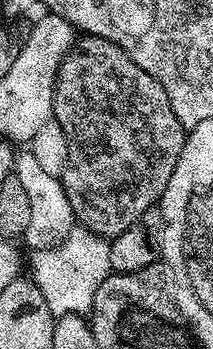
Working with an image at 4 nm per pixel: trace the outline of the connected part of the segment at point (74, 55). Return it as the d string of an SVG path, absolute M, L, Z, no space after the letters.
M91 36L81 37L75 43L74 48L68 51L63 64L60 65L60 70L56 73L56 91L52 97L52 118L60 125L62 132L66 132L66 140L68 141L66 168L61 172L59 180L64 186L66 200L70 200L72 217L83 229L90 231L92 234L99 234L101 238L109 240L117 238L119 234L126 232L126 228L130 228L145 217L151 211L148 209L151 206L153 209L164 197L166 184L170 184L170 176L174 176L178 156L182 156L186 128L178 120L178 116L174 116L174 108L170 108L166 88L162 88L162 84L158 84L158 80L154 80L154 76L142 72L142 68L138 68L138 64L134 64L134 60L130 60L130 56L125 50L118 48L118 44L114 44L105 38Z

